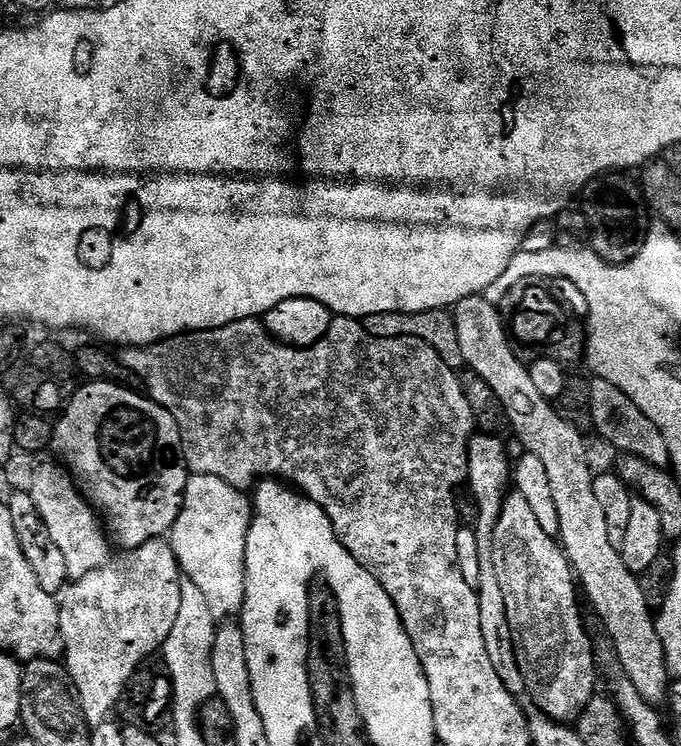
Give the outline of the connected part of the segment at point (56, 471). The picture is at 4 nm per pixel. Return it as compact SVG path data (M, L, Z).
M41 463L34 474L34 486L31 490L32 504L42 518L54 546L62 550L66 558L66 570L69 577L79 578L98 570L110 559L110 540L102 527L102 521L91 504L80 495L76 481L59 463Z

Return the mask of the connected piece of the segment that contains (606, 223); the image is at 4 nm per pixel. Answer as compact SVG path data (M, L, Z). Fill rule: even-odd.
M610 174L596 177L582 189L584 196L584 216L586 228L592 231L591 251L609 266L626 264L640 253L644 238L648 234L649 225L644 224L646 201L642 194L634 194L634 190L620 190L612 186Z

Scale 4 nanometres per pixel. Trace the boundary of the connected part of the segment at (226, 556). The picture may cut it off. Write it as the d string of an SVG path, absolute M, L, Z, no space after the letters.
M189 475L170 543L183 579L193 584L189 585L206 602L215 618L235 617L243 609L246 538L251 521L252 505L241 489L222 482L222 478Z

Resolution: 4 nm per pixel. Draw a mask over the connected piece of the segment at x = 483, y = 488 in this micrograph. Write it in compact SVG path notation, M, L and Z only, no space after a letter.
M476 434L468 444L468 478L466 488L472 491L472 500L476 503L476 529L474 535L477 544L477 558L481 564L481 578L475 590L478 598L478 610L482 622L482 642L486 642L486 654L490 658L490 666L498 678L510 690L510 694L517 698L525 695L524 679L516 658L516 647L512 641L510 622L506 618L506 600L502 598L502 588L498 586L498 578L494 570L492 557L492 538L494 526L500 517L500 510L504 505L506 489L510 484L510 460L504 449L501 437L496 434Z

